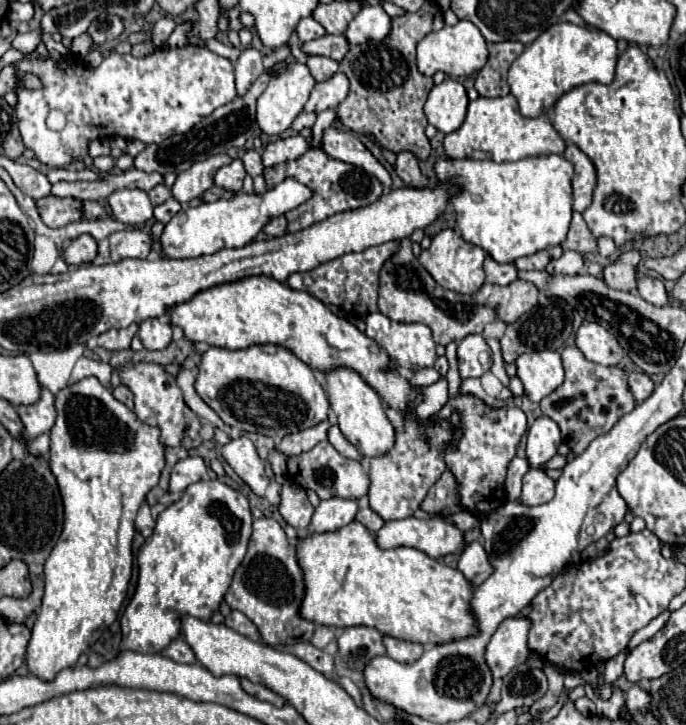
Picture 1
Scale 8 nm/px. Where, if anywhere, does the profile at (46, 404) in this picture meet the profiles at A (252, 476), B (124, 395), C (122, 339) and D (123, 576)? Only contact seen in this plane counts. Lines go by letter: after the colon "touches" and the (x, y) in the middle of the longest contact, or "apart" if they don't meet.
A: apart
B: apart
C: apart
D: touches (55, 413)

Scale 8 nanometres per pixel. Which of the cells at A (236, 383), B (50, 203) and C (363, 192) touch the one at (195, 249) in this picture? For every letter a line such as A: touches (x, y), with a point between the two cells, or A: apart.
A: apart
B: apart
C: touches (299, 182)

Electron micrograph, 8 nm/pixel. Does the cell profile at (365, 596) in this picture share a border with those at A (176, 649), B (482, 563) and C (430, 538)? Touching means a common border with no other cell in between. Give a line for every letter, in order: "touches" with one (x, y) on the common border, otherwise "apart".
A: apart
B: touches (464, 575)
C: touches (402, 546)

